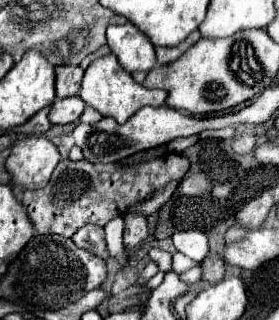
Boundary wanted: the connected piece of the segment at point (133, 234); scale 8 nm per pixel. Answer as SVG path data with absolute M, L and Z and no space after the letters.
M132 211L126 213L124 221L126 221L124 247L126 249L136 249L148 237L148 223L140 213L132 213Z

